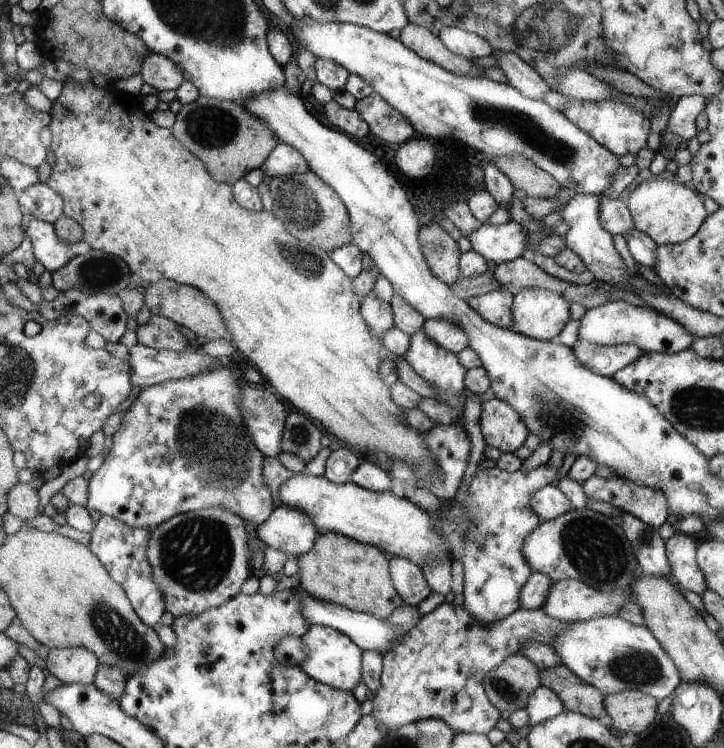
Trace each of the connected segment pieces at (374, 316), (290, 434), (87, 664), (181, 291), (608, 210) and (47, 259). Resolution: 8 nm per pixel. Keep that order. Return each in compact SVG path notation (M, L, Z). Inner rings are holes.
M374 291L362 300L360 310L361 316L368 322L369 328L373 329L373 336L378 341L382 342L383 337L395 328L389 303L378 300Z
M297 410L290 412L282 438L282 451L310 463L320 453L324 432L312 419Z
M84 646L52 649L44 659L45 672L63 683L93 684L99 668L96 656Z
M161 279L150 283L143 292L143 302L151 315L162 316L167 320L172 320L178 327L189 328L196 337L208 338L214 341L218 338L231 340L232 334L228 330L228 324L216 304L210 301L200 289L193 288L192 285L182 285L177 281Z
M603 194L598 196L601 198L600 221L604 229L616 236L626 237L632 233L635 225L625 199L609 200Z
M27 212L23 228L26 236L30 238L36 259L46 267L46 271L54 273L72 258L76 258L71 245L61 240L53 224L40 221Z

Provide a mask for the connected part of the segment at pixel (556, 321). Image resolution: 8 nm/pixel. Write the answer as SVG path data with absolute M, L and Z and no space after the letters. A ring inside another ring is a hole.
M523 289L513 296L509 329L538 341L552 341L571 320L569 307L558 289Z

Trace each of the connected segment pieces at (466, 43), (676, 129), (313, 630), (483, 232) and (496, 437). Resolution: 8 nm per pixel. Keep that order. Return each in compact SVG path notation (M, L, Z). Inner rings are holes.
M445 27L441 30L441 44L457 56L470 59L482 58L492 54L492 46L484 37L457 27Z
M685 95L677 98L672 114L670 114L667 130L678 134L684 141L695 138L698 134L695 121L698 114L705 111L707 102L708 100L701 95Z
M311 625L308 632L301 636L305 640L308 659L300 666L300 669L313 680L320 681L334 689L342 691L354 691L362 680L362 650L360 646L337 629L323 625Z
M513 220L499 226L485 221L479 223L467 235L467 239L472 245L471 250L480 253L486 261L500 265L524 256L528 236L520 224Z
M491 397L482 404L480 429L484 441L502 453L514 453L529 437L524 418L508 402Z

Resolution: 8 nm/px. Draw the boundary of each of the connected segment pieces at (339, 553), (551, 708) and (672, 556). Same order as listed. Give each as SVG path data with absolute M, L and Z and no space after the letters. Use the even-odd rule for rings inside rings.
M340 533L318 534L313 551L298 557L299 587L317 600L341 605L352 611L388 619L404 604L393 584L386 556L374 546L350 540Z
M542 685L530 696L525 710L529 715L529 724L534 727L562 715L564 707L561 698L552 689Z
M676 532L665 543L667 558L675 580L686 591L702 595L708 584L697 564L697 542L688 535Z

